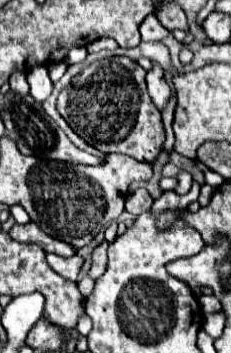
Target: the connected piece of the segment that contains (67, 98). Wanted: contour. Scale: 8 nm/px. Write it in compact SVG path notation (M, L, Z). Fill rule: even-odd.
M110 57L110 59L100 59L88 67L82 69L80 75L74 77L72 85L64 87L60 91L60 115L68 121L68 125L90 145L94 145L102 153L124 153L134 157L136 161L146 161L152 163L164 145L164 125L160 119L160 111L152 105L152 99L146 91L146 71L132 61L130 57Z

